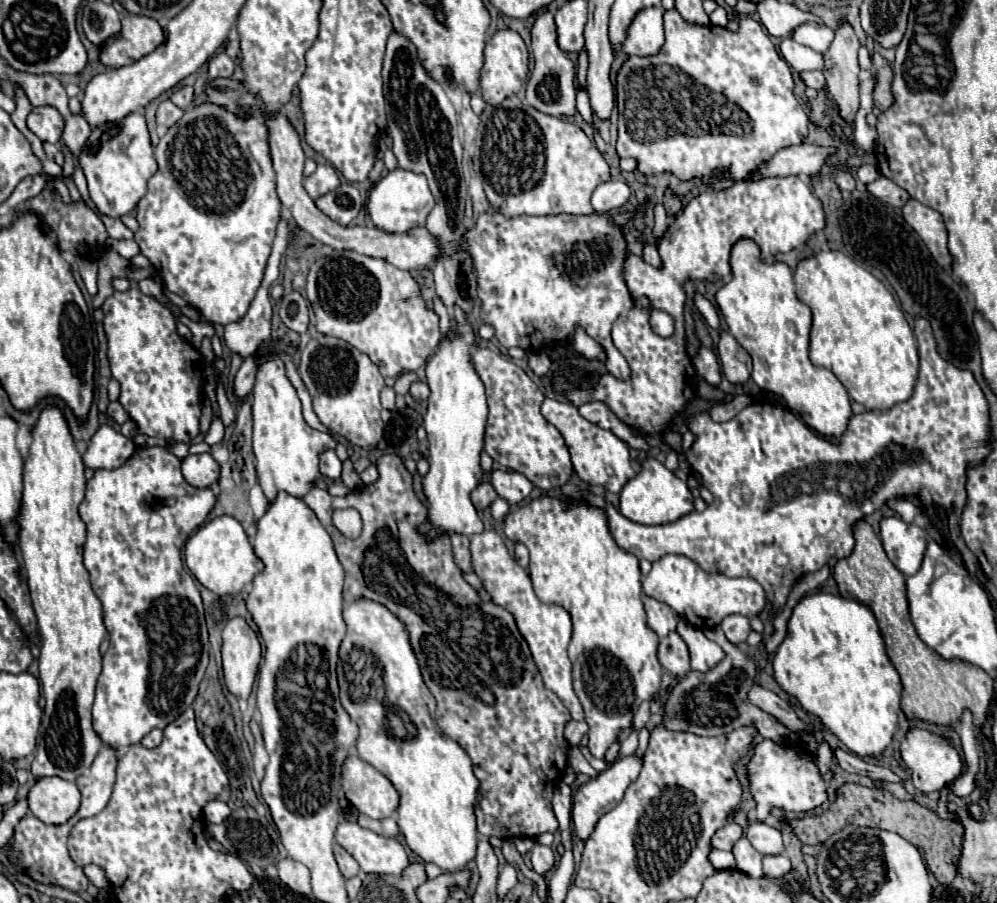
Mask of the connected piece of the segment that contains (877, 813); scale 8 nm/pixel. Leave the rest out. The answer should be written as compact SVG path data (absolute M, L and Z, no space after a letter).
M844 784L836 790L836 800L822 814L808 814L804 818L786 818L782 824L790 826L802 844L822 844L828 836L844 828L846 824L860 824L870 828L884 828L900 834L912 842L926 858L930 872L940 884L950 884L958 872L958 860L962 852L962 826L952 820L938 818L932 810L920 806L918 802L902 802L890 792L880 788L864 788L858 784Z

